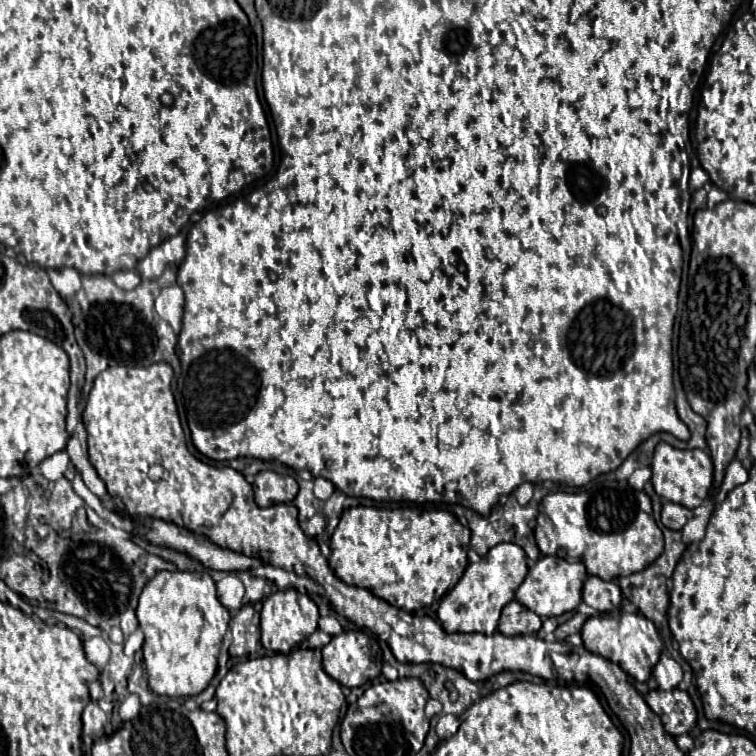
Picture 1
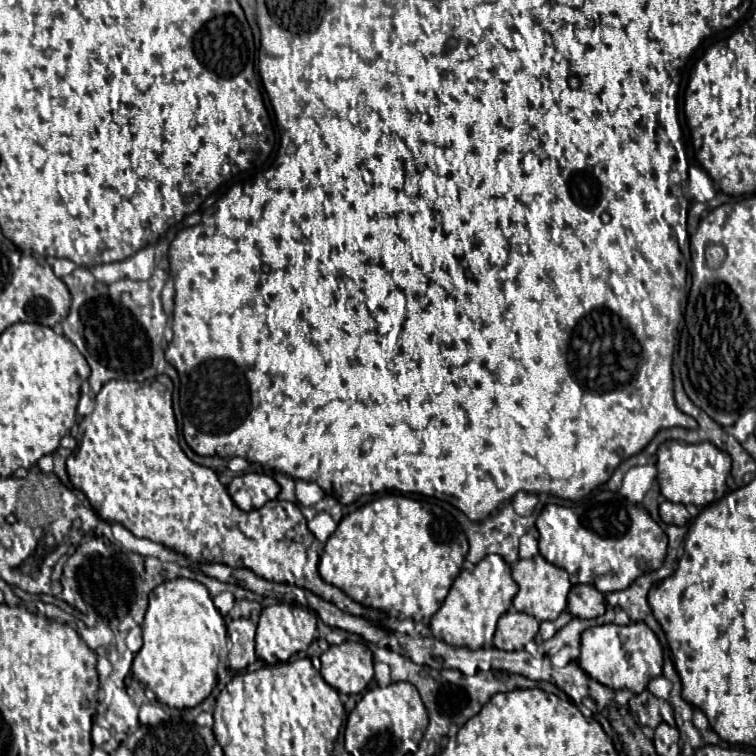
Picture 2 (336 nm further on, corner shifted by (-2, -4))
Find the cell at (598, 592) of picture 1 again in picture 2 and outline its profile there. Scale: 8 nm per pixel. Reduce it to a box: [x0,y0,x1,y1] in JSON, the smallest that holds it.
[567,584,605,618]

